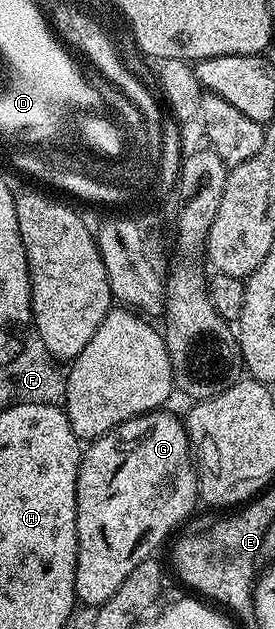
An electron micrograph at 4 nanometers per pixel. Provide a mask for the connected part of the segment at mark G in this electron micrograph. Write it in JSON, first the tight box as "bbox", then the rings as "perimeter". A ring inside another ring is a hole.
{"bbox":[75,409,199,608],"perimeter":[[[168,409],[150,410],[148,414],[140,414],[123,424],[119,424],[114,430],[109,430],[102,438],[94,438],[88,443],[87,449],[81,455],[81,467],[77,477],[77,575],[75,576],[75,592],[77,602],[86,602],[90,608],[102,606],[115,592],[119,592],[119,584],[135,572],[139,564],[146,562],[148,558],[154,557],[157,549],[165,542],[165,537],[176,528],[177,525],[184,523],[192,512],[193,505],[198,505],[199,495],[197,493],[197,471],[193,455],[189,449],[189,437],[185,431],[184,421],[180,417],[176,418],[173,414],[168,414]]]}

